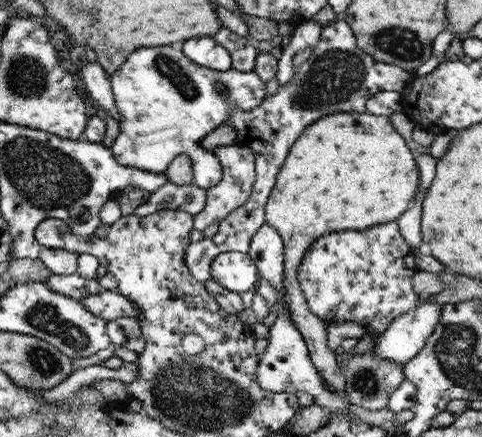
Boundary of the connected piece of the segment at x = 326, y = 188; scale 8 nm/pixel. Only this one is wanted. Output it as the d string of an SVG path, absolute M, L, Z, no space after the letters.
M337 112L324 116L310 124L310 128L306 128L290 148L290 154L280 168L276 185L264 207L266 224L272 226L284 240L285 300L290 309L290 317L304 337L310 360L316 366L320 378L332 392L345 392L345 373L339 367L334 351L328 348L327 323L307 308L307 301L298 282L298 267L306 249L322 234L344 230L362 231L374 224L396 221L408 208L420 186L420 172L406 144L392 126L390 116L376 116L366 112Z

